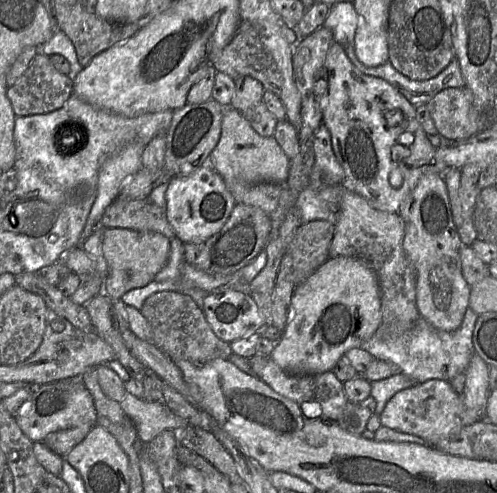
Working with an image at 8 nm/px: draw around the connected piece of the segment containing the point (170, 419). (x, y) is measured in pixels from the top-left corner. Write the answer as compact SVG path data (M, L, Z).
M128 392L119 403L135 424L138 438L142 443L148 443L164 430L183 430L190 425L165 404L147 401Z

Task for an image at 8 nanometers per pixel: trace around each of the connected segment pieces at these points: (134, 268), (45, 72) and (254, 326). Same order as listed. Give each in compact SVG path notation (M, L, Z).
M104 228L102 253L108 268L103 292L114 301L121 299L126 292L144 287L154 281L156 274L162 270L168 261L170 240L158 232Z
M39 50L16 83L7 88L7 97L16 116L49 113L62 107L73 94L72 79L68 75L60 73L52 65L49 56Z
M231 287L207 293L202 311L215 335L228 343L261 332L267 325L251 295Z

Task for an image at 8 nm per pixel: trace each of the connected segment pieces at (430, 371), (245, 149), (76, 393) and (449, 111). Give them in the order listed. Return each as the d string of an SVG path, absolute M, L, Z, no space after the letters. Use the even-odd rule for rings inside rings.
M468 307L460 327L451 332L434 328L422 317L410 330L398 336L385 335L380 326L370 339L361 344L360 349L369 352L375 360L396 364L401 373L413 378L417 383L431 379L450 381L466 370L474 354L472 335L477 318L478 315Z
M227 107L222 118L220 138L209 156L209 164L222 176L234 198L240 200L252 184L284 184L288 177L290 159L273 136L261 136L251 127L244 114Z
M80 378L33 386L34 392L22 412L15 416L23 433L33 442L43 441L51 432L81 425L97 425L93 398Z
M467 87L443 89L425 105L440 136L462 141L479 132L473 94Z

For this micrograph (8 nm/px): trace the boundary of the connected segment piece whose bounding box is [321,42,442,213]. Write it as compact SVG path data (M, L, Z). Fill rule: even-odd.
M336 42L332 43L328 49L325 67L328 74L328 90L322 94L321 99L322 124L330 132L333 152L344 170L345 181L343 184L366 199L373 208L398 213L403 202L424 175L429 173L442 174L436 161L435 164L408 167L403 159L392 159L394 149L406 149L403 145L403 139L396 129L404 129L402 119L406 116L417 120L415 106L384 79L362 73L348 58L343 47ZM394 168L399 169L402 176L402 183L398 187L393 187L389 181L390 172Z

